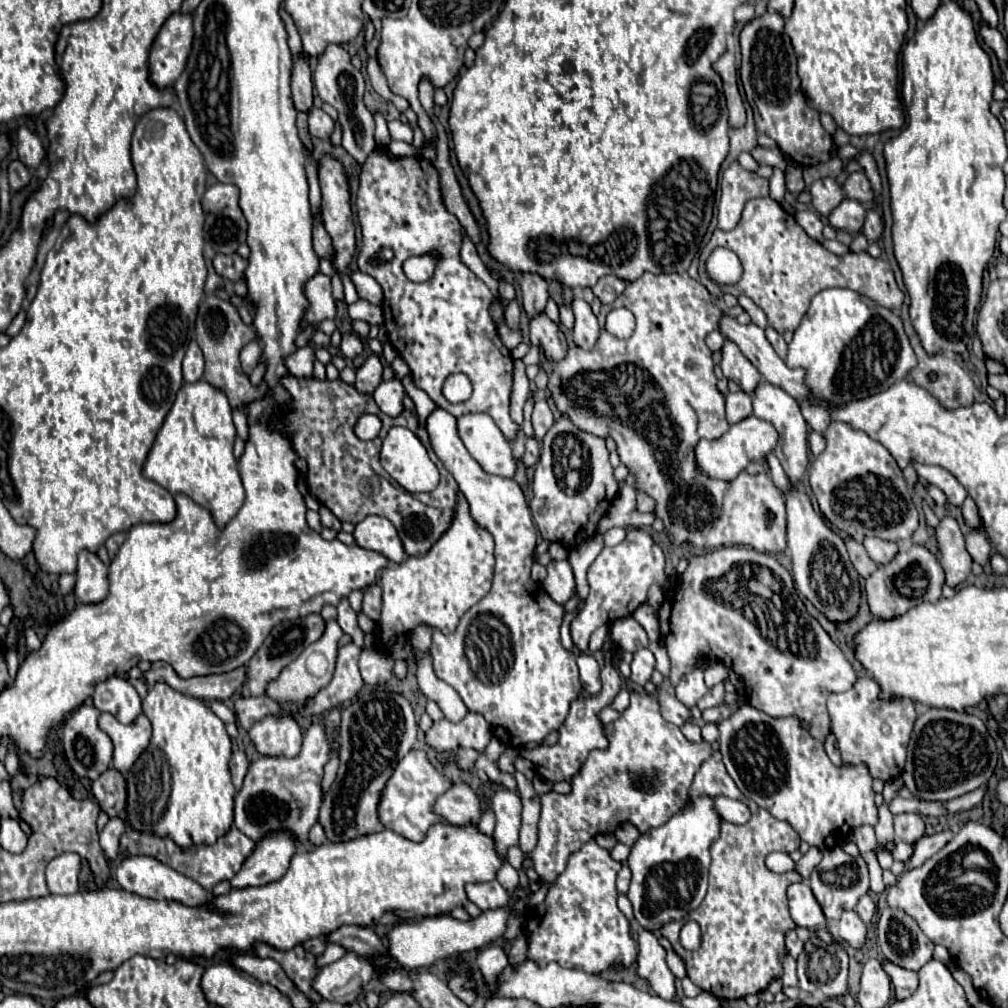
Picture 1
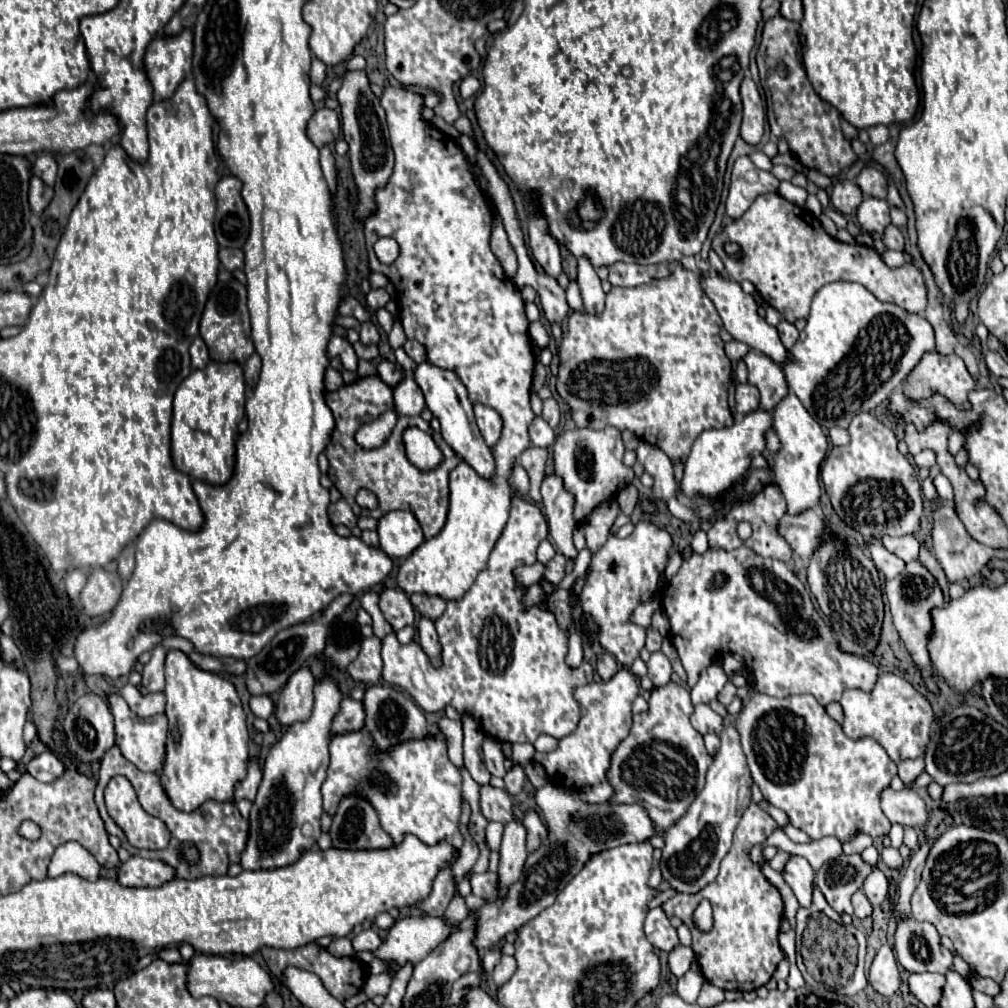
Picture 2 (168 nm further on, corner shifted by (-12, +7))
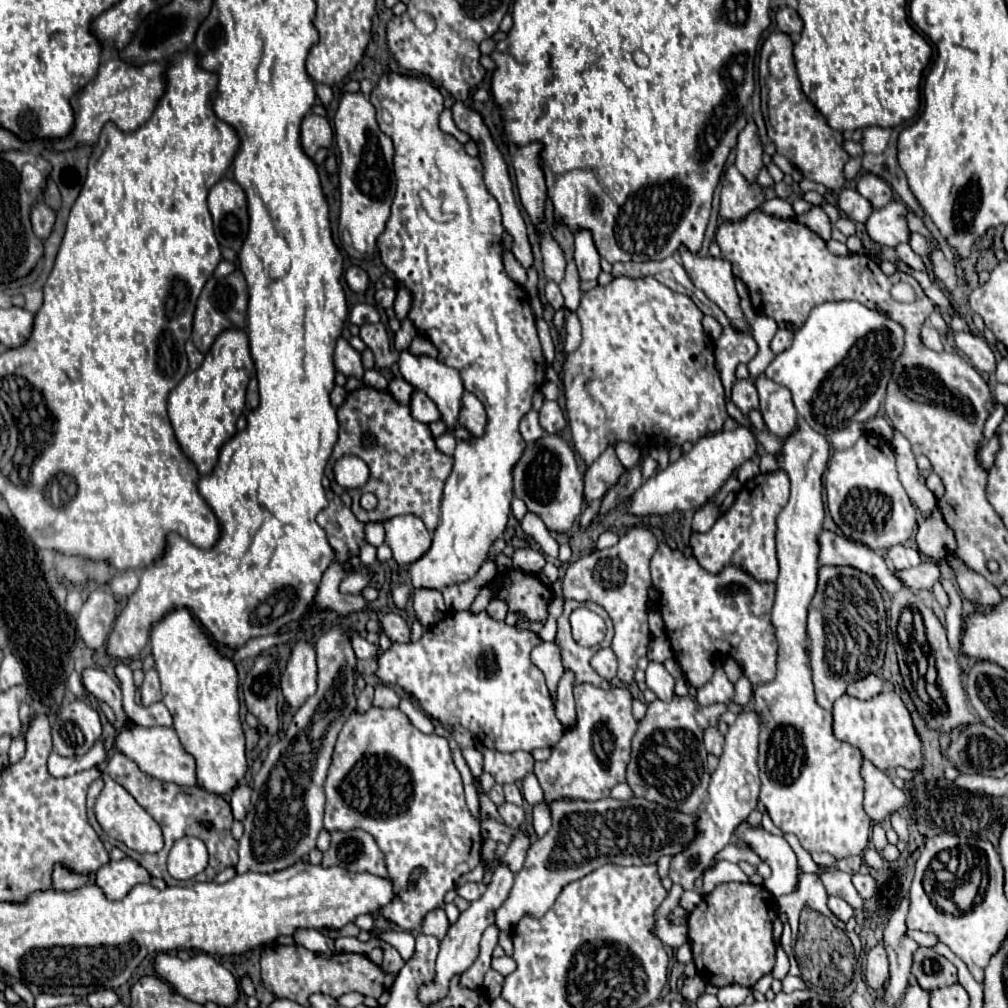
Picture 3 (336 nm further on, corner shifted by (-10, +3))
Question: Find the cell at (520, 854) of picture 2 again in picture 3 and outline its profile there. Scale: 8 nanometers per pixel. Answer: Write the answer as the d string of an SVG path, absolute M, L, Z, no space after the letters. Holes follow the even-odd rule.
M499 864L495 870L493 870L493 876L491 876L491 882L487 884L487 890L485 894L471 902L471 906L461 912L459 920L455 924L451 924L447 936L441 940L439 944L439 954L437 954L437 962L435 962L435 976L431 982L427 984L421 984L419 988L419 1002L423 1006L431 1006L439 1000L443 1000L449 992L449 984L451 980L457 976L457 974L463 974L475 960L477 960L477 954L479 954L479 942L481 942L481 934L485 932L487 926L493 924L495 920L495 910L507 900L509 892L511 892L511 886L513 886L513 872L509 870L507 864Z

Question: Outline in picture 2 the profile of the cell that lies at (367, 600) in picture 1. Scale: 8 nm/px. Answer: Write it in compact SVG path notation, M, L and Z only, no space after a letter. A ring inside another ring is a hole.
M393 588L383 590L381 600L379 600L379 608L395 632L399 632L407 624L411 626L415 622L415 610L413 610L413 604L405 592L399 592Z

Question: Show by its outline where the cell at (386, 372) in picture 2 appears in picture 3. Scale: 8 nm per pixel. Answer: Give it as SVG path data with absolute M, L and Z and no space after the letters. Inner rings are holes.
M393 378L387 386L387 390L401 402L401 404L409 404L409 398L411 398L411 392L413 392L413 386L409 382L405 382L403 378Z

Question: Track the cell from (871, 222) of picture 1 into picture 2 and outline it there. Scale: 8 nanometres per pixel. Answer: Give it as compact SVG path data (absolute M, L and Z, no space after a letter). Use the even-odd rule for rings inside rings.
M893 224L885 228L885 232L883 232L883 242L885 242L887 248L891 248L891 250L901 250L901 252L903 252L903 248L905 248L905 238L903 238L903 234L899 232L899 228L893 226Z

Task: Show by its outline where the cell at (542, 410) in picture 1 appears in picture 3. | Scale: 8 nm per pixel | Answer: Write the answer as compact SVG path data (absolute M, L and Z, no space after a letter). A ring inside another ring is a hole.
M545 400L543 408L539 410L539 422L541 422L543 430L549 432L549 434L557 434L557 432L561 432L563 426L565 426L565 416L563 416L559 404L557 404L557 402L549 402L549 400Z

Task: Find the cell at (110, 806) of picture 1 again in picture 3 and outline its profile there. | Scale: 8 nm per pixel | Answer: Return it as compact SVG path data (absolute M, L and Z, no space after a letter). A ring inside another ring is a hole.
M115 752L113 756L109 756L107 766L105 766L105 774L111 776L115 782L119 782L123 788L127 788L127 792L155 818L155 822L157 822L157 824L161 826L161 830L163 830L165 846L163 846L163 850L157 852L157 854L139 854L139 852L133 852L133 850L125 848L121 842L109 838L109 836L101 830L101 826L99 826L97 820L95 820L95 812L93 812L93 804L95 804L99 792L101 792L101 788L103 788L103 780L101 780L101 778L95 780L95 782L89 786L89 792L87 792L87 814L89 814L89 820L91 820L95 832L99 834L101 840L107 840L107 842L111 842L113 846L119 846L127 856L131 856L131 858L135 858L137 862L141 862L141 866L145 866L151 876L163 878L163 880L167 882L167 886L185 884L185 882L179 882L179 880L171 878L171 874L167 872L167 866L165 866L169 848L171 848L179 838L183 838L183 836L201 838L201 840L205 842L207 850L209 850L209 866L207 866L201 874L197 874L197 876L193 878L193 882L209 882L209 880L213 880L223 868L237 864L237 840L235 840L233 834L231 834L233 814L231 814L231 806L229 806L229 802L227 802L225 798L215 796L215 794L209 794L209 792L205 792L205 790L201 790L201 788L197 788L197 786L187 788L187 786L177 786L177 784L173 784L173 782L161 782L161 780L157 780L157 778L151 778L151 776L143 774L143 772L139 770L139 766L137 766L133 760L125 758L121 752Z

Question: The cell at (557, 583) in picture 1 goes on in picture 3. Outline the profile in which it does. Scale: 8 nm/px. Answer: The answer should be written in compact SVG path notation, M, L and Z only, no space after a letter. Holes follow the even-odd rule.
M545 434L535 444L529 444L513 468L515 496L519 496L531 512L537 512L545 526L555 534L567 534L583 510L583 476L577 468L573 450L559 438Z

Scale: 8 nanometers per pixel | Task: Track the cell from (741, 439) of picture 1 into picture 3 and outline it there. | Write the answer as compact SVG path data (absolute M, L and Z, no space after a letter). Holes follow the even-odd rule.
M739 426L731 432L705 436L691 452L669 464L665 470L649 478L633 496L629 512L633 514L669 514L673 510L699 510L707 504L731 478L731 474L757 452L757 438L749 426Z

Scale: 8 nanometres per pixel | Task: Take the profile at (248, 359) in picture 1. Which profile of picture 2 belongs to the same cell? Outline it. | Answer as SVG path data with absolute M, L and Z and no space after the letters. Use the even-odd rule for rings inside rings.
M251 354L243 366L245 370L245 380L247 380L247 386L253 390L259 382L259 372L261 372L261 358L257 354Z

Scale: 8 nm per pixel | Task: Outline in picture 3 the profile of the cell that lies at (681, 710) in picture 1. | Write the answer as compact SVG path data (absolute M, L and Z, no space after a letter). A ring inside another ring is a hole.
M709 726L705 730L705 748L707 752L715 754L715 756L721 756L721 748L723 748L723 736L719 732L717 726Z

